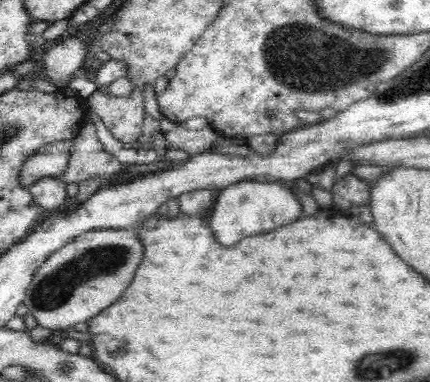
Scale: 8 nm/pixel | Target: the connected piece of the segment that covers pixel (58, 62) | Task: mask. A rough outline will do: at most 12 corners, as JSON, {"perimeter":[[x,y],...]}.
{"perimeter":[[67,34],[41,68],[60,90],[82,68],[87,41]]}

